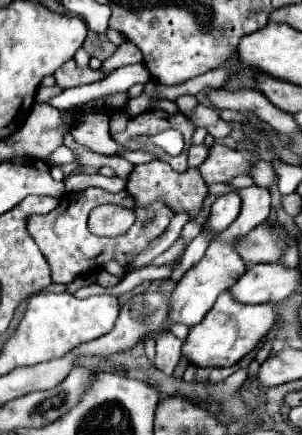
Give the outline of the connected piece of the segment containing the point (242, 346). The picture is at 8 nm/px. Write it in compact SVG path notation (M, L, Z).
M230 289L218 295L214 307L204 317L202 323L190 329L186 343L182 345L182 355L196 363L198 367L230 367L246 357L276 325L278 321L278 307L270 303L260 305L246 305L232 297Z

